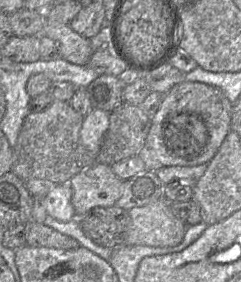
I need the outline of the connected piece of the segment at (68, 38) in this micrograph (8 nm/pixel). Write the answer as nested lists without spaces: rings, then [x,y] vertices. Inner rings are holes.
[[[45,22],[43,35],[60,46],[61,58],[77,65],[87,65],[91,56],[90,39],[75,32],[69,24],[48,25]]]

